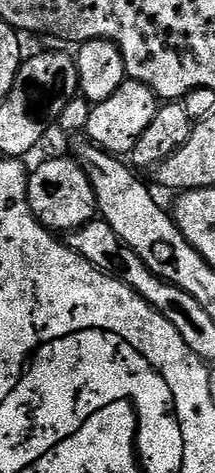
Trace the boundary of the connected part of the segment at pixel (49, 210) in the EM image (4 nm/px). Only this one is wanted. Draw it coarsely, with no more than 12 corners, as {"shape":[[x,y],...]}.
{"shape":[[55,157],[30,170],[33,215],[59,235],[97,217],[78,161]]}

